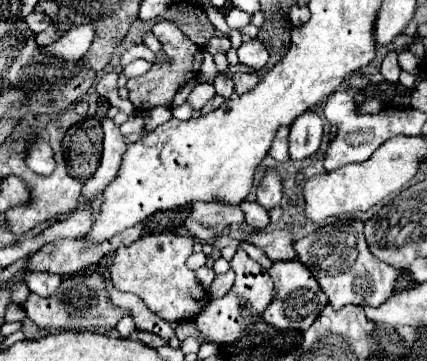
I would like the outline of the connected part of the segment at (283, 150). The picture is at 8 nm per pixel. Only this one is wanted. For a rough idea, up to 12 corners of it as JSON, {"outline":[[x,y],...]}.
{"outline":[[280,128],[270,148],[270,156],[286,162],[288,156],[288,132]]}

